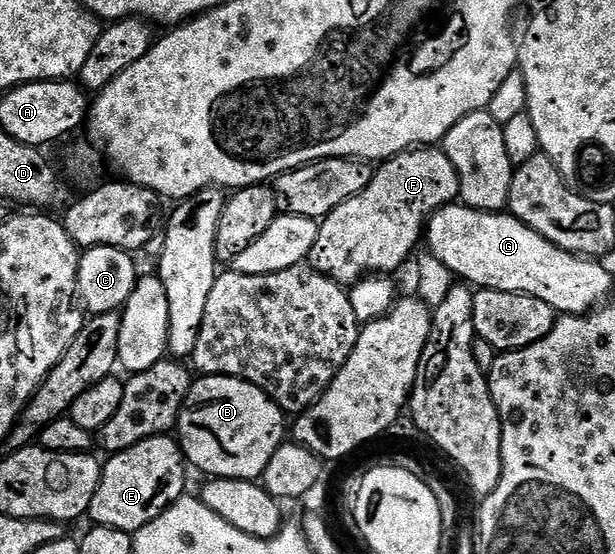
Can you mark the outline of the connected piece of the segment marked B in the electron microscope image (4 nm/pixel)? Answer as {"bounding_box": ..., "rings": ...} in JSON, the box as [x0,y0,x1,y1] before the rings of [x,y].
{"bounding_box":[175,376,286,481],"rings":[[[201,376],[194,379],[189,386],[189,396],[181,408],[181,416],[175,425],[176,435],[179,437],[181,451],[190,465],[193,464],[209,478],[223,480],[251,480],[256,481],[264,477],[267,462],[271,462],[271,454],[279,450],[279,446],[286,439],[286,413],[263,390],[245,380],[230,376]]]}

